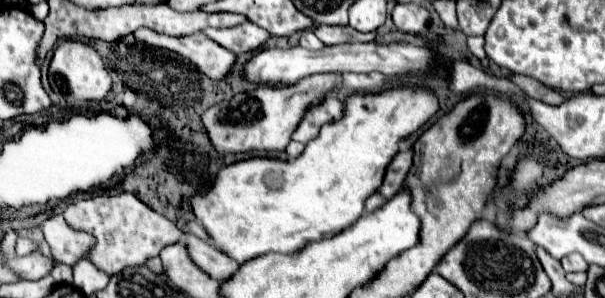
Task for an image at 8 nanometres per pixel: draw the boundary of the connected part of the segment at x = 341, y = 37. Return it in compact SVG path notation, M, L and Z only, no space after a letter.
M318 25L314 29L314 35L324 45L338 45L338 43L368 43L374 41L374 33L358 33L352 31L352 27L330 27L330 25Z

